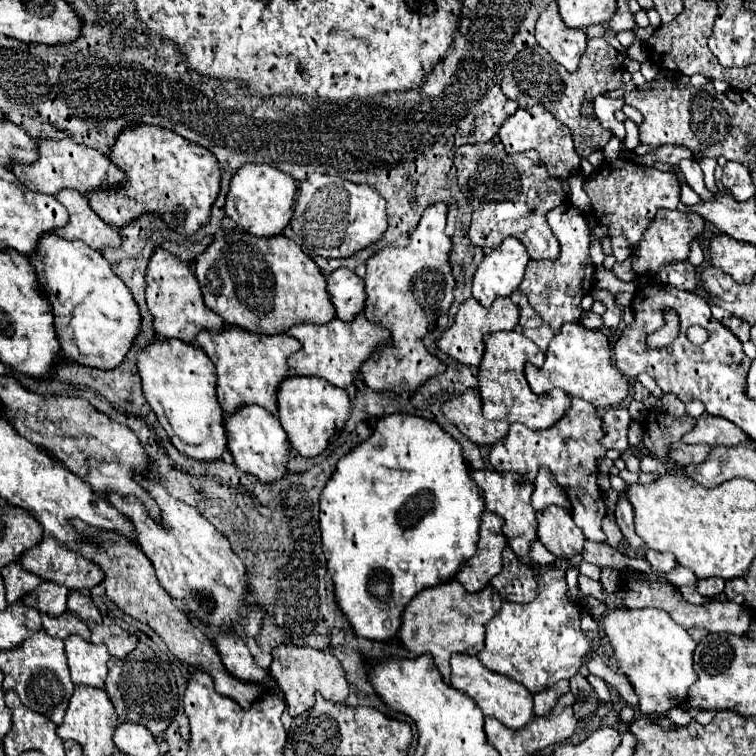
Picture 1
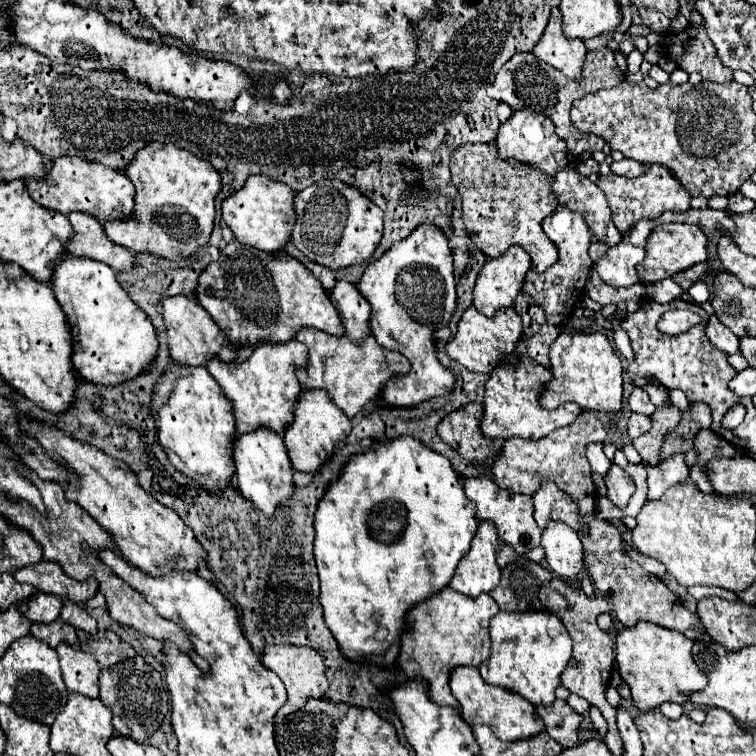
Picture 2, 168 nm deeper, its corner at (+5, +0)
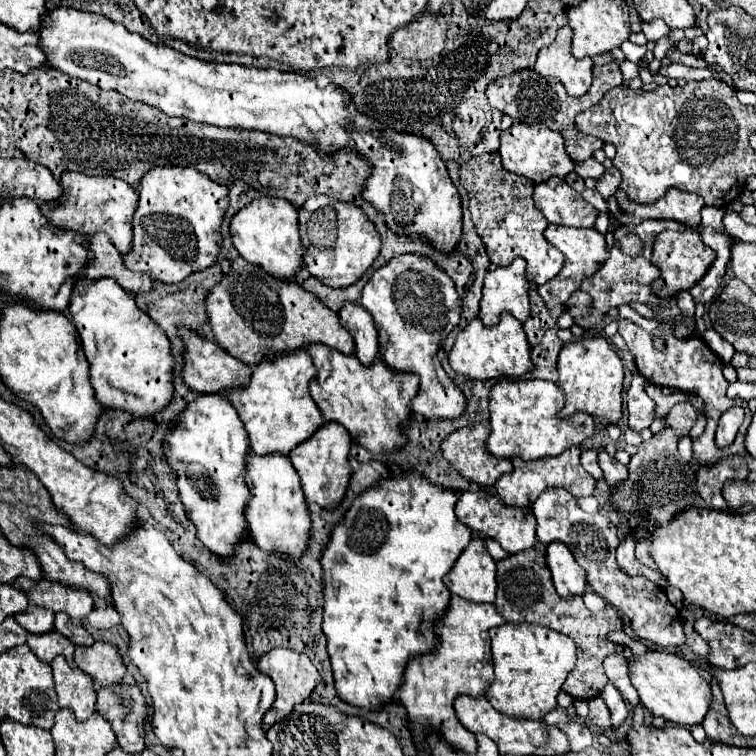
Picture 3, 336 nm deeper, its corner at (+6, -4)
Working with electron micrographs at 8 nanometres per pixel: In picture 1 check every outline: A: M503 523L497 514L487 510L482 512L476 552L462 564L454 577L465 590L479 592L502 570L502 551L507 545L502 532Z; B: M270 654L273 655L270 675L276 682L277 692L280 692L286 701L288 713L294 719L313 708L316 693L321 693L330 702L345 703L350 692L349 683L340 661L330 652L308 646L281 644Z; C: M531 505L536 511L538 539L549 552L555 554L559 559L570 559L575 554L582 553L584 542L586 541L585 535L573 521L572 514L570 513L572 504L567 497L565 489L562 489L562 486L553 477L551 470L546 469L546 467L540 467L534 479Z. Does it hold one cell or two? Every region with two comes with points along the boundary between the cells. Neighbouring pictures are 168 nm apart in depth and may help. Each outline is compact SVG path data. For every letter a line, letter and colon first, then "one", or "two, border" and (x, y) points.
A: one
B: one
C: two, border (536, 511), (552, 504), (565, 507), (569, 511)

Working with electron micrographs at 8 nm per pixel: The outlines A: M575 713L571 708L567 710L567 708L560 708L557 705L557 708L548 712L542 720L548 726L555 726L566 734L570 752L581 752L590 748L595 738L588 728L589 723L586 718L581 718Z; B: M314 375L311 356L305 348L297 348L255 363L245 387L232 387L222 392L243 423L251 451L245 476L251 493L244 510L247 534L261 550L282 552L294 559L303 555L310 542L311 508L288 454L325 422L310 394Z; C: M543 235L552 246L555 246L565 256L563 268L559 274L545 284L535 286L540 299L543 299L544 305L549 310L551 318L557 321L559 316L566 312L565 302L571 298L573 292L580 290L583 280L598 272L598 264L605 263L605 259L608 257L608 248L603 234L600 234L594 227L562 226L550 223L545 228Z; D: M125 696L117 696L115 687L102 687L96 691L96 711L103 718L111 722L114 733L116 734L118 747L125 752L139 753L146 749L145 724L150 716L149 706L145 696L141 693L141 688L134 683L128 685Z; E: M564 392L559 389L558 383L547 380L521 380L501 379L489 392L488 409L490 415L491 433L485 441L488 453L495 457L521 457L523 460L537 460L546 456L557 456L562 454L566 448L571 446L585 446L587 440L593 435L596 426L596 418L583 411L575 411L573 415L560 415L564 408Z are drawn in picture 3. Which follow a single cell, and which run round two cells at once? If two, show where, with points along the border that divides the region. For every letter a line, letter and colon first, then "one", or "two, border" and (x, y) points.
A: one
B: two, border (251, 453), (262, 455), (277, 452), (287, 455)
C: one
D: one
E: one

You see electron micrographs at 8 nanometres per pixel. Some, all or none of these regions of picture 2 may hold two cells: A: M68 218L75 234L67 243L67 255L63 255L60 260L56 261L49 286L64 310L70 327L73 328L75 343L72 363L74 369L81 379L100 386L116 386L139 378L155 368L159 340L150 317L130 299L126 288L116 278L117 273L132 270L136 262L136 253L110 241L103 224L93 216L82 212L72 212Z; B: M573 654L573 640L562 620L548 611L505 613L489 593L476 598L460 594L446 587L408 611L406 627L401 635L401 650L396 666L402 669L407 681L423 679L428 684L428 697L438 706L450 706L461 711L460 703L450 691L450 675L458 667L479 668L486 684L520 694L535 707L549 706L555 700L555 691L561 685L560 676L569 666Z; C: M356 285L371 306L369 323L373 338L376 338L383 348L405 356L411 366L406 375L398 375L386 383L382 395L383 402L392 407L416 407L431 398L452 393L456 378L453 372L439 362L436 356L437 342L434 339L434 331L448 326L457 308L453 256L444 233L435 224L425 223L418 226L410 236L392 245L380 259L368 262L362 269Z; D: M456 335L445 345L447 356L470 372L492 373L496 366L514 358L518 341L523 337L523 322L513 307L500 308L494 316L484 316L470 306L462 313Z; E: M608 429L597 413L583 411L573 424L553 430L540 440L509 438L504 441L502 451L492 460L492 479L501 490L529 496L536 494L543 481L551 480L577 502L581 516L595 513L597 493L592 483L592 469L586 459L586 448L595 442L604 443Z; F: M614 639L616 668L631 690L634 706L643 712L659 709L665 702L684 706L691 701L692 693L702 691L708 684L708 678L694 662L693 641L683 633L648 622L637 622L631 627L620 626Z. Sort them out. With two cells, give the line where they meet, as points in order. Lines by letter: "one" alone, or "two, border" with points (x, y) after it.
A: two, border (67, 253), (102, 261), (116, 273)
B: two, border (500, 611), (489, 621), (490, 653), (488, 659), (478, 667)
C: one
D: one
E: one
F: one

